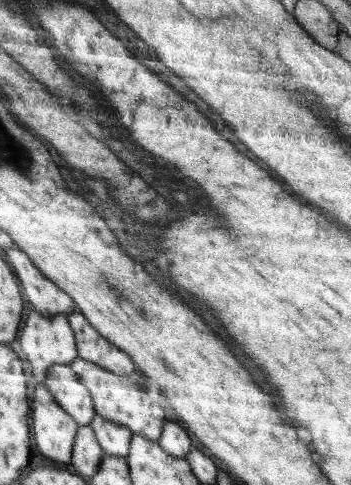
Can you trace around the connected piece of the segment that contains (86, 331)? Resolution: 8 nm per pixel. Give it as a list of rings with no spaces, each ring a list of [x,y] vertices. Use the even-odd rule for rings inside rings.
[[[75,311],[67,317],[74,329],[79,357],[119,376],[135,375],[134,359],[110,340],[103,338],[85,315]]]

